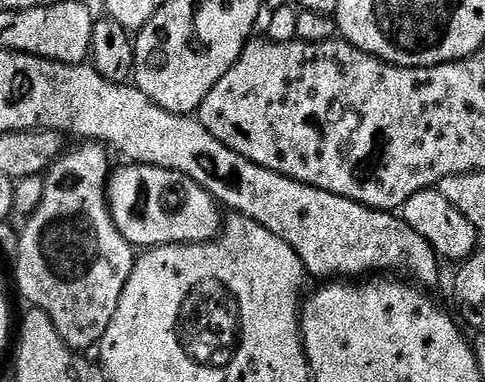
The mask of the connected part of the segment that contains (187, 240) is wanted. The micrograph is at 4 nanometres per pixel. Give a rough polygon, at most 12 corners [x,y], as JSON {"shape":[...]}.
{"shape":[[126,162],[106,199],[135,249],[202,246],[223,209],[192,178]]}

